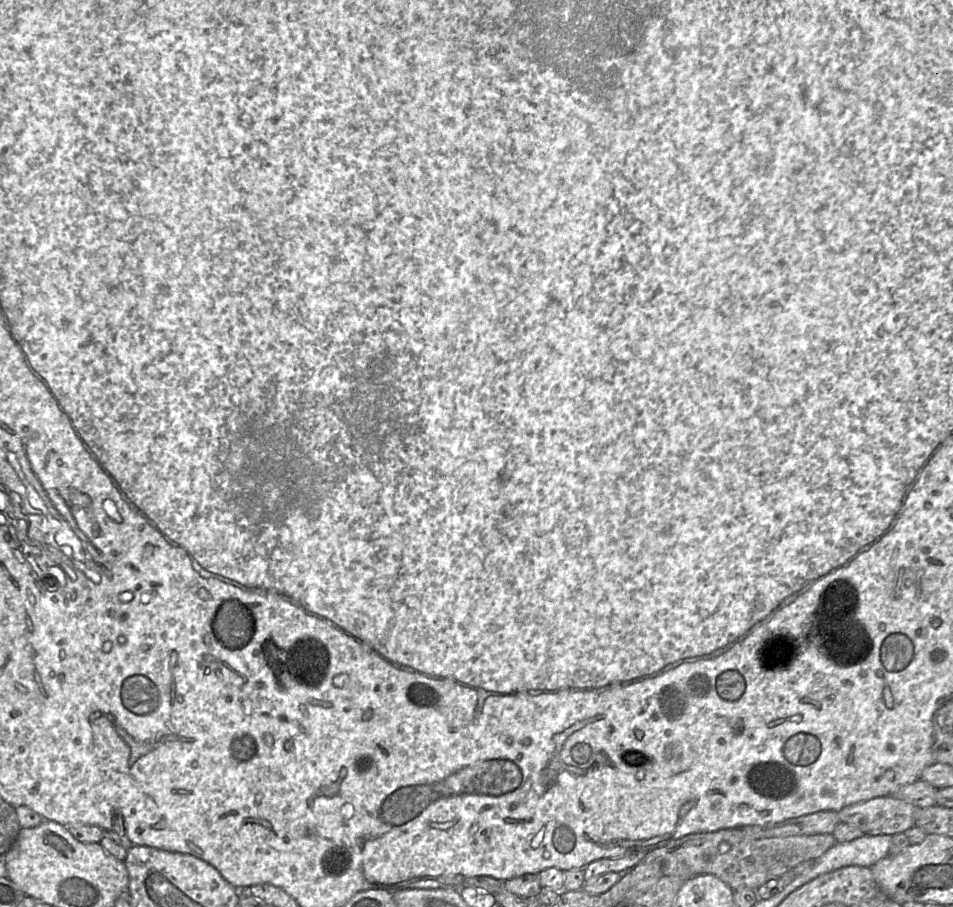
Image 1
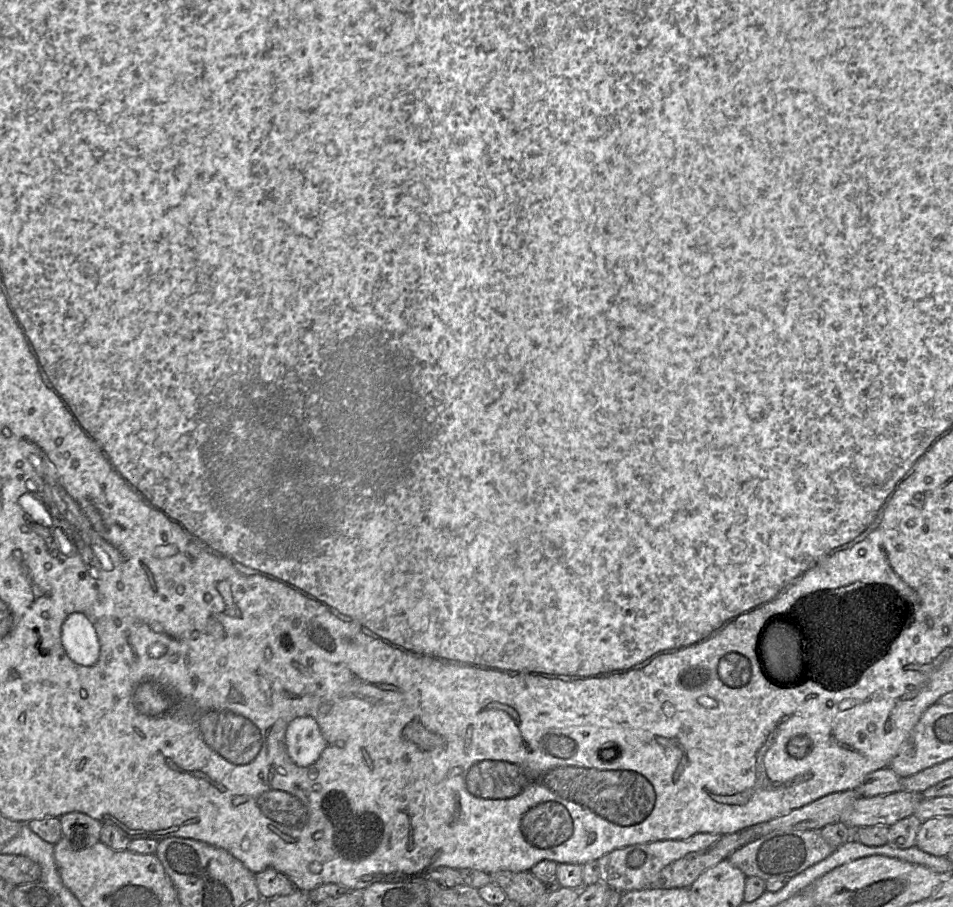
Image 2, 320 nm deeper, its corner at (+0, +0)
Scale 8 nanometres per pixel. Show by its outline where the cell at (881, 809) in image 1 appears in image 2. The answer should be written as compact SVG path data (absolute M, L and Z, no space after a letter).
M753 826L726 834L706 850L687 854L664 867L648 888L689 888L705 870L727 859L735 850L754 841Z

